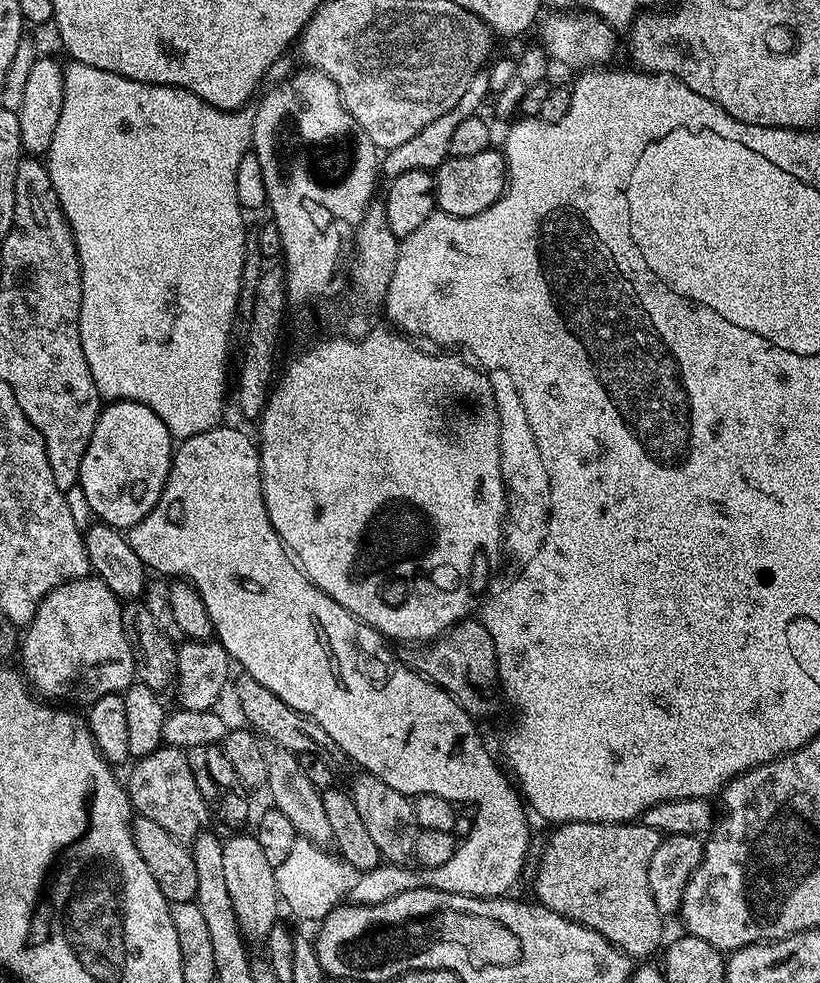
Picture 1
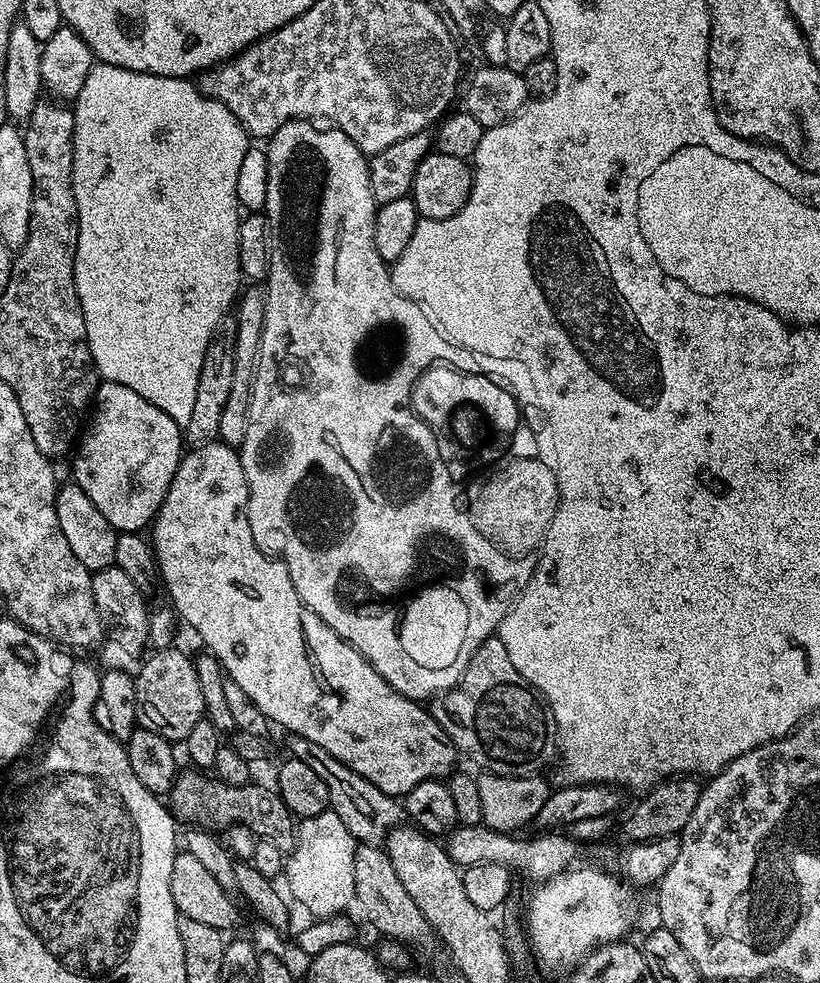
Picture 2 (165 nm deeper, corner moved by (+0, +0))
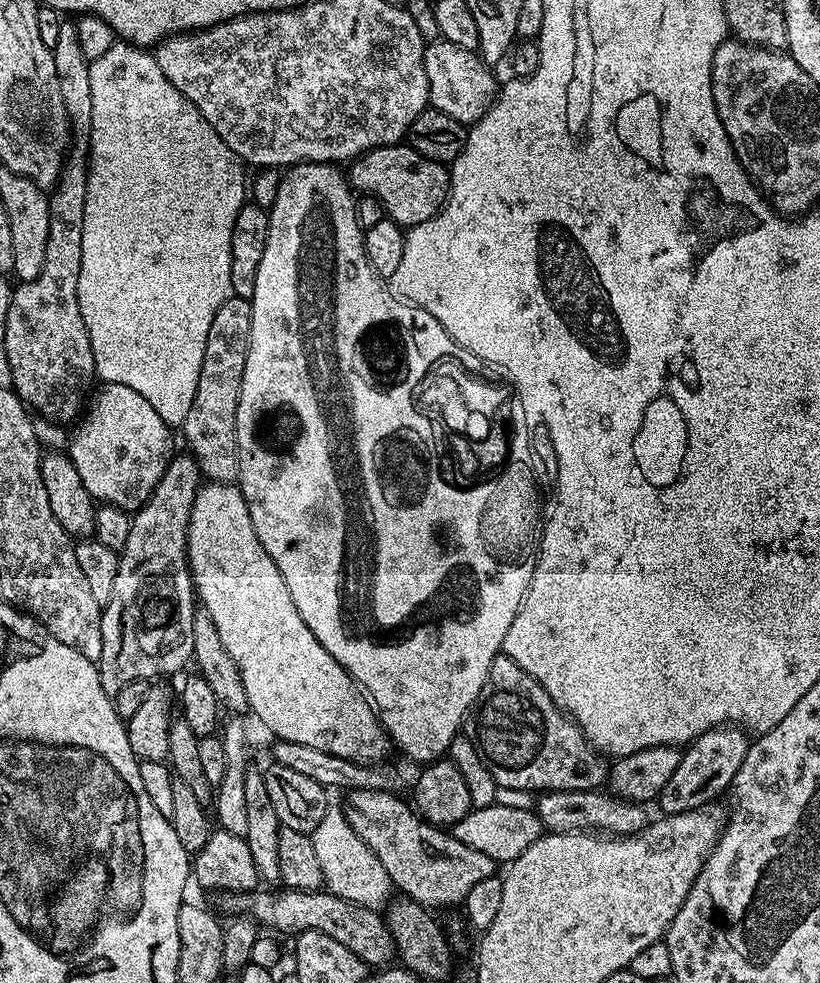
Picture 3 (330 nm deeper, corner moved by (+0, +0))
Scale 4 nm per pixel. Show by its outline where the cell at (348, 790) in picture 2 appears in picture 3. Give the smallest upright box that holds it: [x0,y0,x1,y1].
[345,790,498,910]

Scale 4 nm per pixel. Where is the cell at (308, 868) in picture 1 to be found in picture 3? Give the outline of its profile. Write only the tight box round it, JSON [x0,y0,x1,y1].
[310,807,394,910]

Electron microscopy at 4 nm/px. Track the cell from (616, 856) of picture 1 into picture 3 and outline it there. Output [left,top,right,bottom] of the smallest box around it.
[658,726,750,816]

